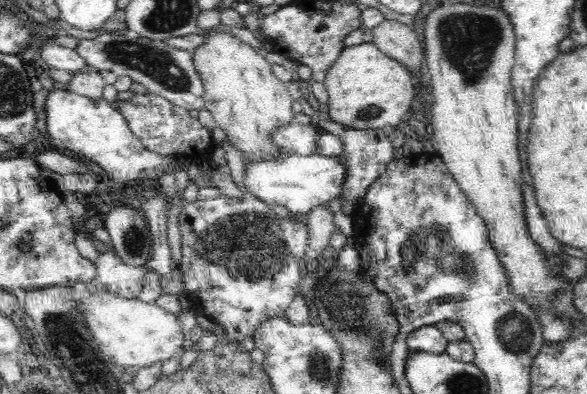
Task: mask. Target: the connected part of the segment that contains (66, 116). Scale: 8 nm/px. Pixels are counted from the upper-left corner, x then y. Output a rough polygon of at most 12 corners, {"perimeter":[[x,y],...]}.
{"perimeter":[[57,87],[46,129],[113,182],[159,178],[169,156],[102,98]]}

